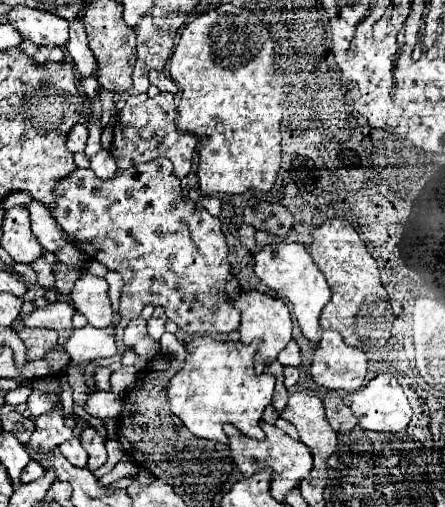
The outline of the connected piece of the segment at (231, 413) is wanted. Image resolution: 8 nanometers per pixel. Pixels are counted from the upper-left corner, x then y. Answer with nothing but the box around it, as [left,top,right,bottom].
[169,337,275,443]

